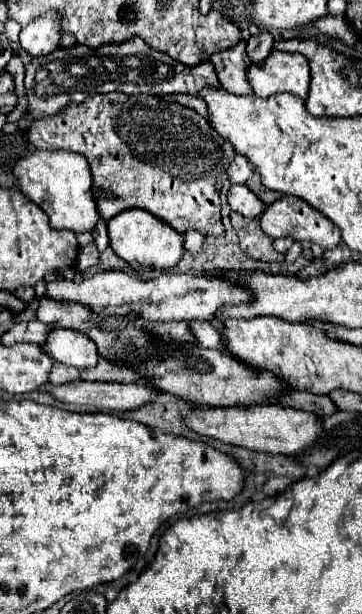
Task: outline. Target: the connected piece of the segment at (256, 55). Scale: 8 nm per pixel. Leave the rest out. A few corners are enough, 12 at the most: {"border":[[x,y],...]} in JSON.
{"border":[[263,29],[247,41],[253,63],[269,57],[273,37]]}

